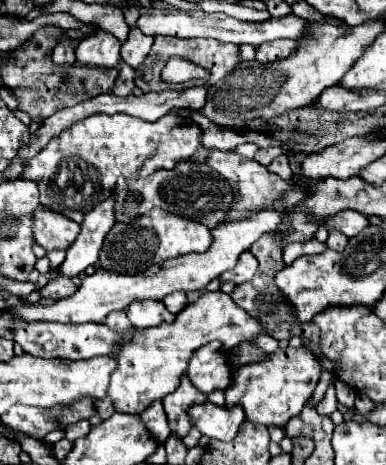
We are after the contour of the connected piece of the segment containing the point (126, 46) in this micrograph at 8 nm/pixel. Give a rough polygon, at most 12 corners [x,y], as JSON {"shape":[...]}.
{"shape":[[132,28],[122,44],[122,60],[136,70],[154,38]]}

